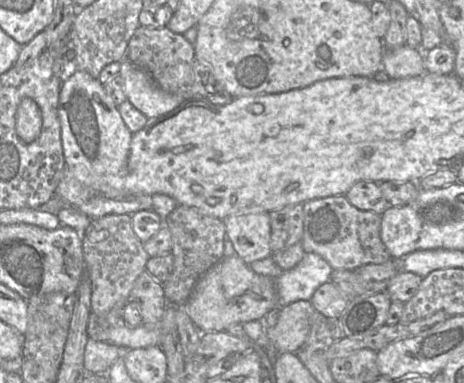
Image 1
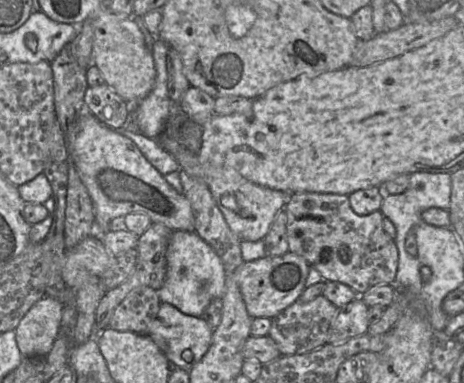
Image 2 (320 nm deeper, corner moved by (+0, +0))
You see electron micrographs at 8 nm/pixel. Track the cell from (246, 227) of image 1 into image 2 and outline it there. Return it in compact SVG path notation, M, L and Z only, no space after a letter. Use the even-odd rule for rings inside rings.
M159 136L157 140L178 161L180 170L208 186L228 226L241 241L255 242L266 237L275 217L285 208L289 193L255 184L232 167L202 163L178 142L167 136L161 139Z

